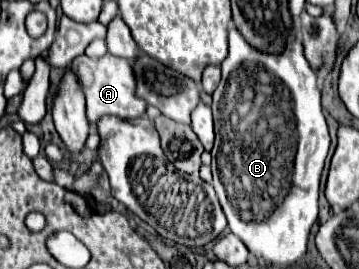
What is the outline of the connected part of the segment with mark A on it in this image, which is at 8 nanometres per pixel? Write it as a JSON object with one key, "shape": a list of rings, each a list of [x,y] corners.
{"shape":[[[111,53],[103,55],[101,59],[89,59],[87,55],[81,55],[73,61],[71,67],[77,75],[77,81],[81,83],[81,91],[87,101],[87,119],[93,129],[97,127],[97,119],[105,115],[117,115],[119,119],[137,119],[145,113],[145,101],[135,97],[135,77],[127,59],[115,57]]]}

